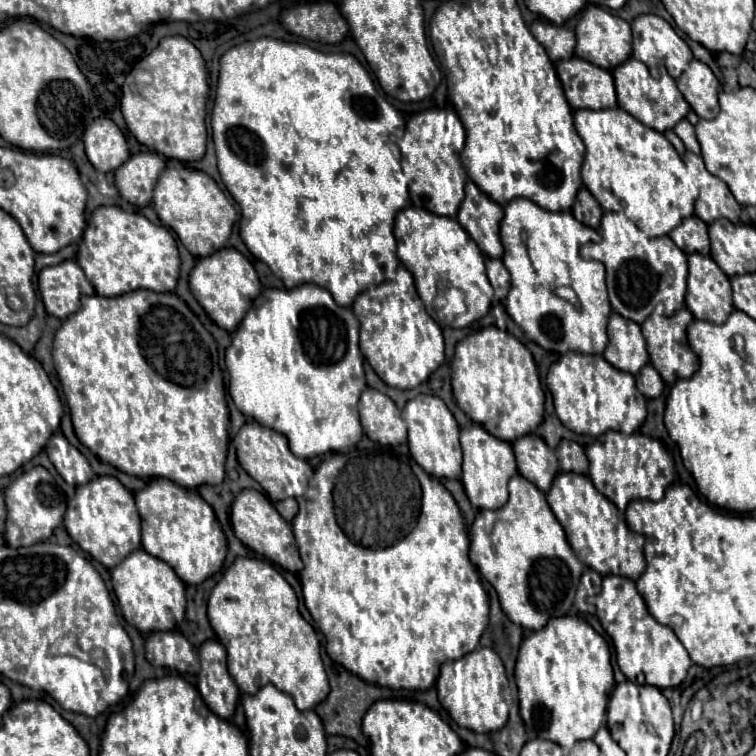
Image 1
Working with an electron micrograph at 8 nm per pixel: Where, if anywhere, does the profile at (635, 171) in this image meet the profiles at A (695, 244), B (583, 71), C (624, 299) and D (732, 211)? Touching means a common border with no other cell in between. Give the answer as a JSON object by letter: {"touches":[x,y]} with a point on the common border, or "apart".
{"A":{"touches":[680,223]},"B":{"touches":[594,109]},"C":{"touches":[635,224]},"D":{"touches":[686,168]}}

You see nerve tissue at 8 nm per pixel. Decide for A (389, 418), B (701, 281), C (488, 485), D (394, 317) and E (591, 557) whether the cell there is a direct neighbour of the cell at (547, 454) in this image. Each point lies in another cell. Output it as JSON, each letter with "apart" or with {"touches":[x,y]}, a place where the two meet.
{"A":"apart","B":"apart","C":{"touches":[514,457]},"D":"apart","E":{"touches":[552,481]}}

